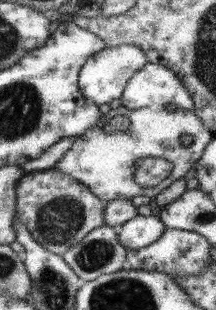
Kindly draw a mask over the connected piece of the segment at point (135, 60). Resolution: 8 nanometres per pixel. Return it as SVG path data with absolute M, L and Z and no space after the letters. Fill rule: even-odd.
M122 44L116 47L109 47L88 59L79 75L79 84L86 98L95 101L98 106L104 105L104 103L109 104L114 99L123 97L130 79L142 71L146 63L150 62L146 52L140 46L136 46L136 44Z

